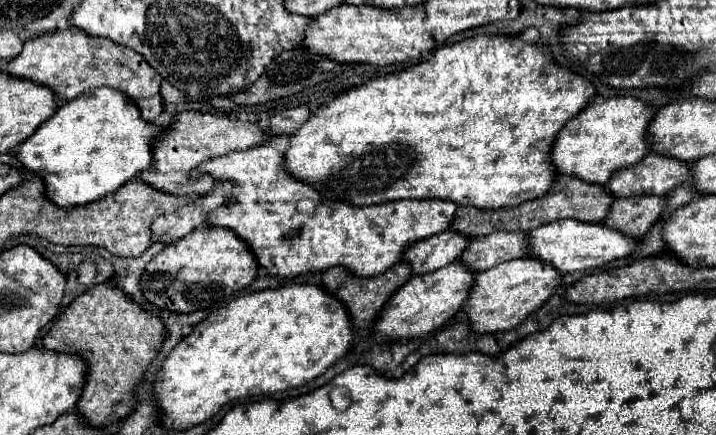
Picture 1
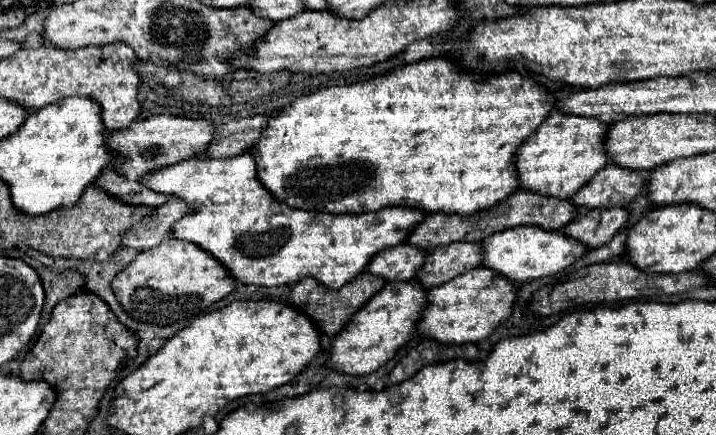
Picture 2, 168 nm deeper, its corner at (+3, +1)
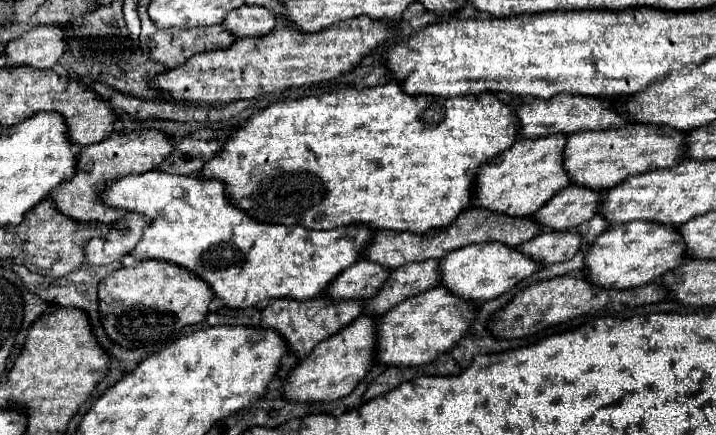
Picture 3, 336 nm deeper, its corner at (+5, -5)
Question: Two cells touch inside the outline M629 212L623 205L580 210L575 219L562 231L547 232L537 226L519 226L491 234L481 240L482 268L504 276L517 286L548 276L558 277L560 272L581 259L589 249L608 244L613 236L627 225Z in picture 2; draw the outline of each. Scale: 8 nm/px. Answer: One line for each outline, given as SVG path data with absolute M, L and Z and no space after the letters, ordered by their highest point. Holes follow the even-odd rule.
M623 205L580 210L561 232L588 249L595 249L608 244L627 225L628 218L629 212Z
M519 226L496 232L480 243L483 254L481 267L504 276L504 279L517 286L545 276L558 277L560 272L589 252L587 246L567 238L561 231L547 232L537 226Z

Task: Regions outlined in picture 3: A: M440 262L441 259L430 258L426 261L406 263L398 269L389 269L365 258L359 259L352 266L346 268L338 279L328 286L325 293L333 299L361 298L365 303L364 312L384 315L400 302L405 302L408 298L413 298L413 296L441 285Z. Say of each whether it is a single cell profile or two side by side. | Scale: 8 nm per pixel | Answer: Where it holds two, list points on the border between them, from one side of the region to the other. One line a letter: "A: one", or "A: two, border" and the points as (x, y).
A: two, border (390, 269), (389, 275), (379, 292), (363, 299)

